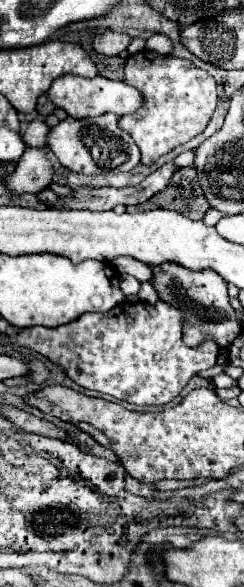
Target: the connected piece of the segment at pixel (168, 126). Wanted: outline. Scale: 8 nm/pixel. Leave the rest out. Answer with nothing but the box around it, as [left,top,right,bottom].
[119,50,217,166]

